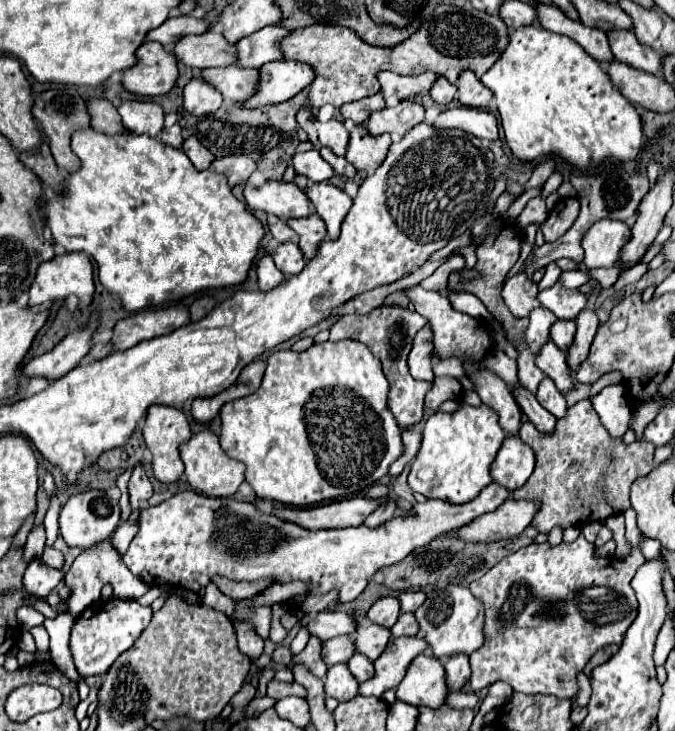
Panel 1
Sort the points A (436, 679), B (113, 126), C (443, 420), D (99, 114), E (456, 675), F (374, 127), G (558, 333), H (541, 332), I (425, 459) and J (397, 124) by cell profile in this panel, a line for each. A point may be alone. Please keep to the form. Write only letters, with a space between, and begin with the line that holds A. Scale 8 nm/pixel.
A
B D
C I
E
F J
G
H

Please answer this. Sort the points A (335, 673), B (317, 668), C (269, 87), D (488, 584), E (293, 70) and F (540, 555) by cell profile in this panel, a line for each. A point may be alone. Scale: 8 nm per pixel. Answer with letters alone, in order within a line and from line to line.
A
B
C E
D F

